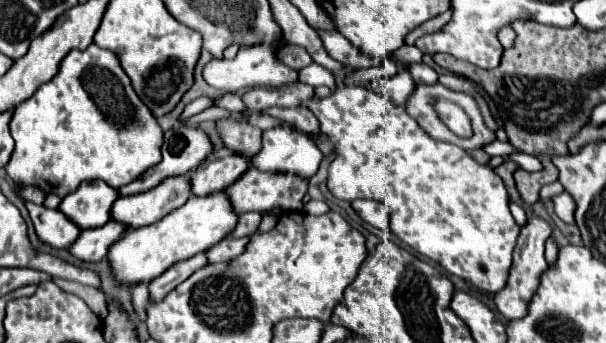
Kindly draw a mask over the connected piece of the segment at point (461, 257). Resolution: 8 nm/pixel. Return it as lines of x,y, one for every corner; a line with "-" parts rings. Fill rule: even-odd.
336,75
336,87
332,89
330,97
320,99
313,97
304,101
306,109
310,109
318,121
320,121
320,129
324,135
328,135
334,143
334,161
330,163
330,175
328,175
328,189
332,191
332,195
336,199
344,199
344,201
354,201
354,199
376,199
380,203
384,203
390,211
390,229
392,233
405,245
410,248
414,254
428,262
438,263
440,267
449,274
456,275
464,281
470,281
474,287
478,287
480,291
488,291
488,293
496,293
502,289
502,283
506,283
508,279
508,269
512,265
512,254
516,247
516,237
520,233
520,227
516,225
510,209
508,209
508,193
504,187
504,181
494,173
494,169
476,163
464,149
452,145
452,143
444,143
444,141
436,141
432,139
428,133
424,133
424,129
404,111
404,107
398,107
392,103
392,99
384,93
376,93
372,91
368,85
346,85
344,77

